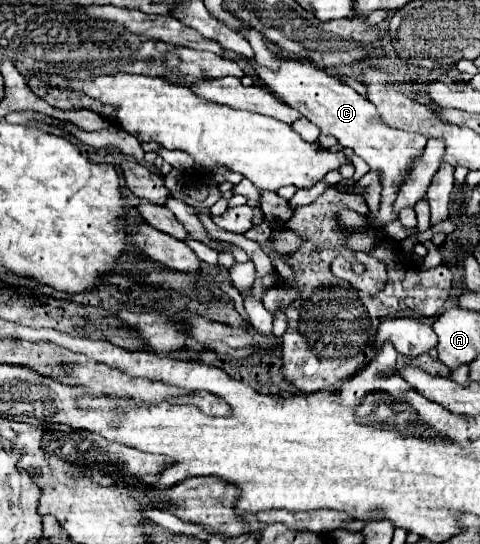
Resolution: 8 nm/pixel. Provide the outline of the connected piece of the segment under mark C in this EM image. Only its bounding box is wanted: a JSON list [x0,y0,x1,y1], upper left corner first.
[249,52,427,226]

